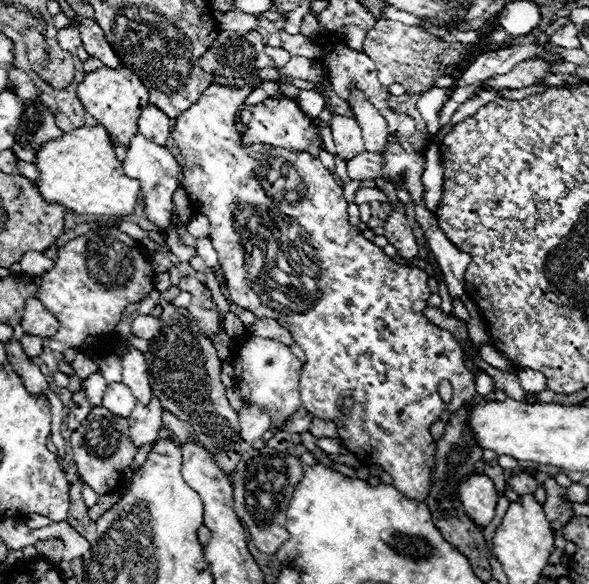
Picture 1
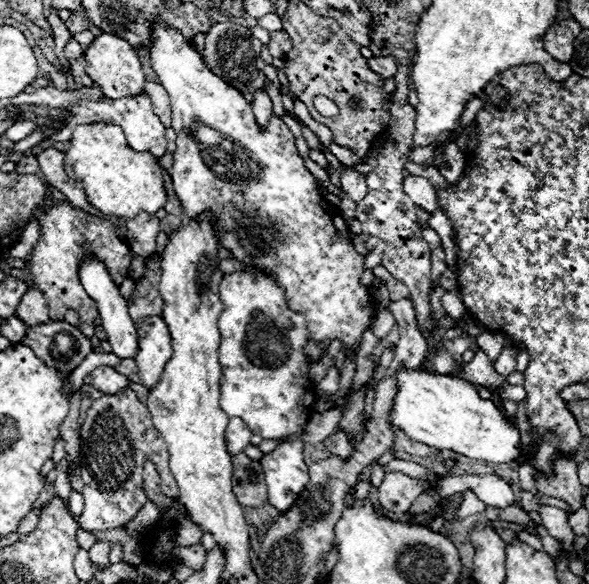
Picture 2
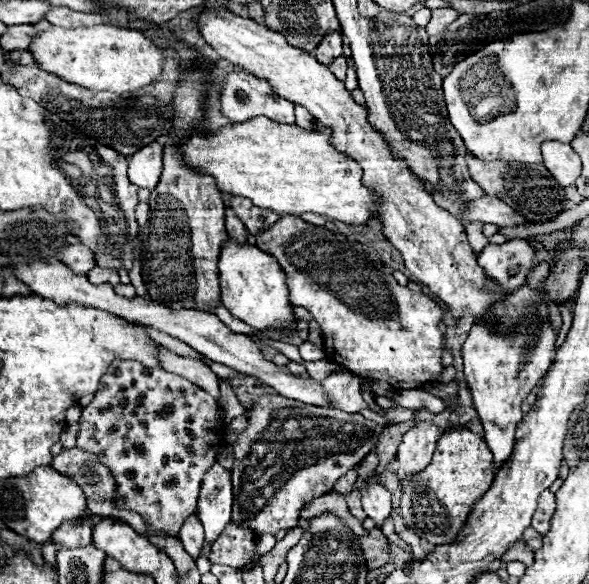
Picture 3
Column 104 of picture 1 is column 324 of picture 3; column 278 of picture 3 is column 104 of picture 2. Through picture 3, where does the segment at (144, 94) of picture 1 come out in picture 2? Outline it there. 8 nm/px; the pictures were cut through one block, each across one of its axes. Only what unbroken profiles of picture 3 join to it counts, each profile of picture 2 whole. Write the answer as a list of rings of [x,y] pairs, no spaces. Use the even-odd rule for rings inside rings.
[[[102,34],[102,36],[94,38],[90,48],[84,52],[84,60],[86,60],[86,74],[90,76],[90,80],[96,86],[100,86],[100,90],[106,98],[118,100],[124,96],[138,96],[142,92],[142,86],[146,82],[142,64],[126,40],[112,36],[112,34]]]

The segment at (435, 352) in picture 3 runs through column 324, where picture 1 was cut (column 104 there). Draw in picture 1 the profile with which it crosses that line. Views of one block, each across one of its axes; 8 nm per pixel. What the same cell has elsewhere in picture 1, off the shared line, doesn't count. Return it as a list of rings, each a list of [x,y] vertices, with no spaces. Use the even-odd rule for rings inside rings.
[[[110,228],[90,230],[84,236],[78,236],[70,242],[66,242],[64,246],[60,246],[58,258],[54,260],[54,268],[40,276],[40,290],[38,290],[36,298],[60,322],[58,334],[54,334],[54,338],[46,338],[42,344],[56,352],[64,352],[68,348],[80,348],[82,352],[98,352],[98,356],[104,352],[112,354],[112,348],[118,340],[116,326],[122,318],[124,308],[132,302],[140,302],[152,290],[154,290],[154,272],[152,272],[150,258],[140,250],[140,246],[134,238],[122,234],[116,228],[114,228],[114,232]]]

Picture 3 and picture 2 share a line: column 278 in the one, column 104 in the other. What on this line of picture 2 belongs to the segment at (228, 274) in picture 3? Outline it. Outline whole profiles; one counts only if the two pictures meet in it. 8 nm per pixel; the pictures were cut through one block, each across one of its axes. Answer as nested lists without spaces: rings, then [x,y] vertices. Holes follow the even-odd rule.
[[[94,258],[86,260],[80,268],[80,280],[82,280],[82,286],[86,288],[86,294],[90,294],[90,298],[94,298],[96,306],[98,306],[98,314],[102,318],[102,328],[108,336],[108,342],[112,346],[112,352],[118,356],[118,358],[134,358],[138,354],[138,334],[136,334],[136,328],[134,328],[134,322],[128,314],[128,304],[126,300],[120,296],[118,288],[114,286],[106,266]]]

